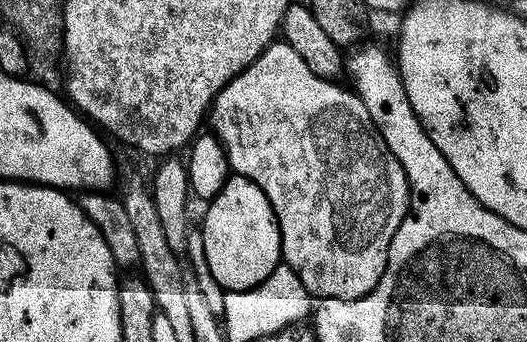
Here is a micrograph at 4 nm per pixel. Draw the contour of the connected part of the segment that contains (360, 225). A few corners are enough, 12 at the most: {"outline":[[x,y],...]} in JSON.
{"outline":[[276,40],[211,103],[319,300],[379,283],[411,206],[354,89]]}

